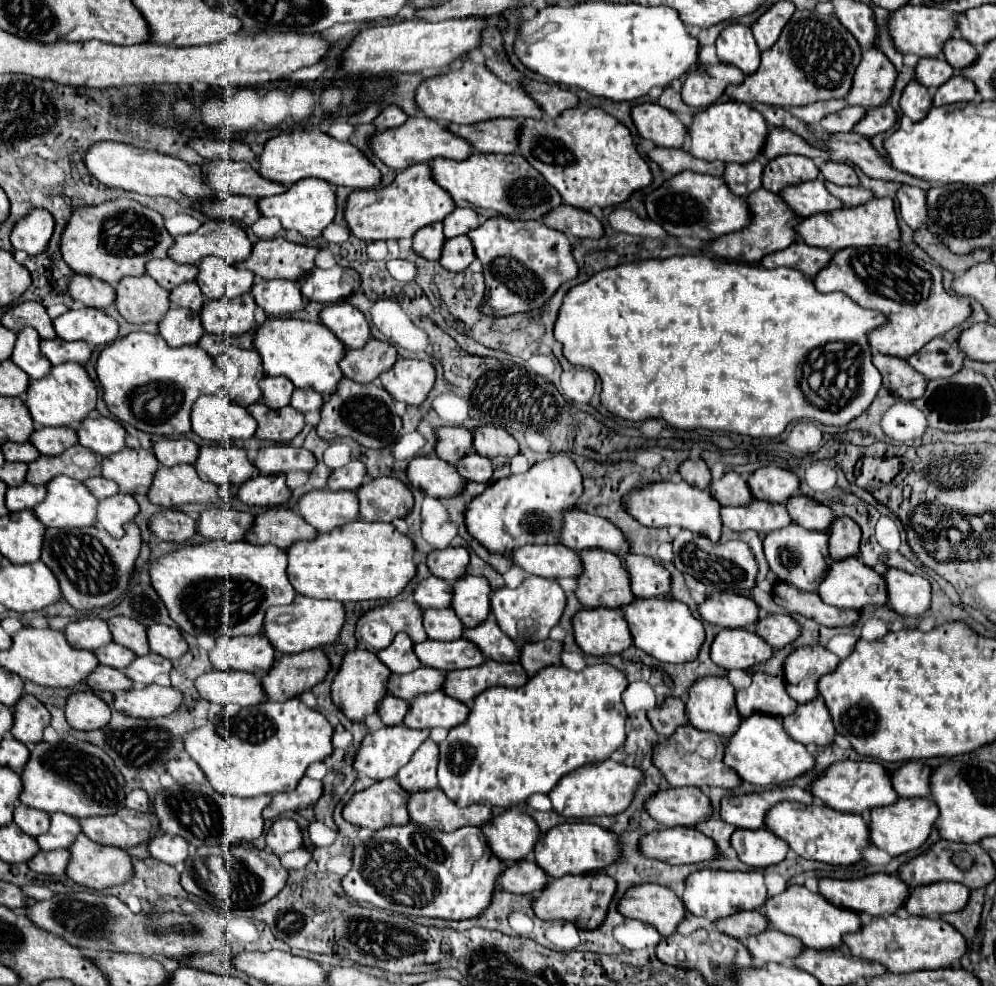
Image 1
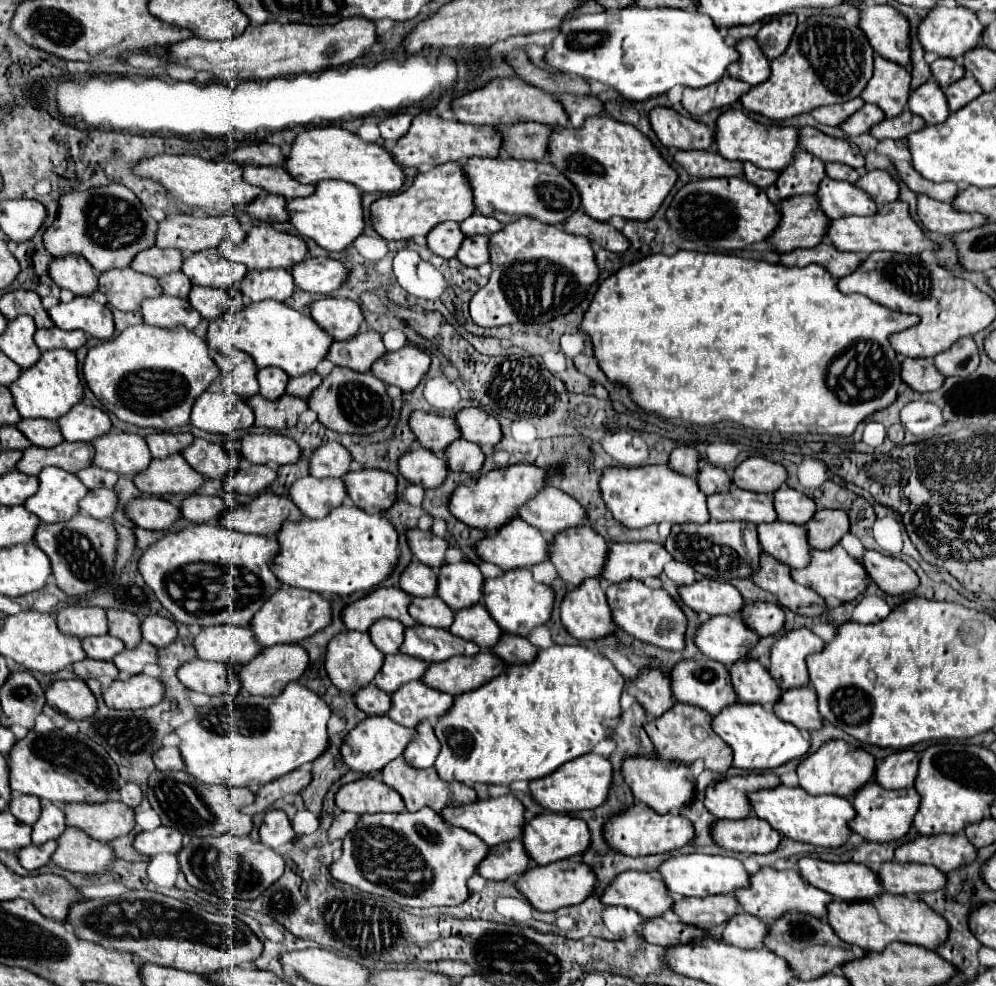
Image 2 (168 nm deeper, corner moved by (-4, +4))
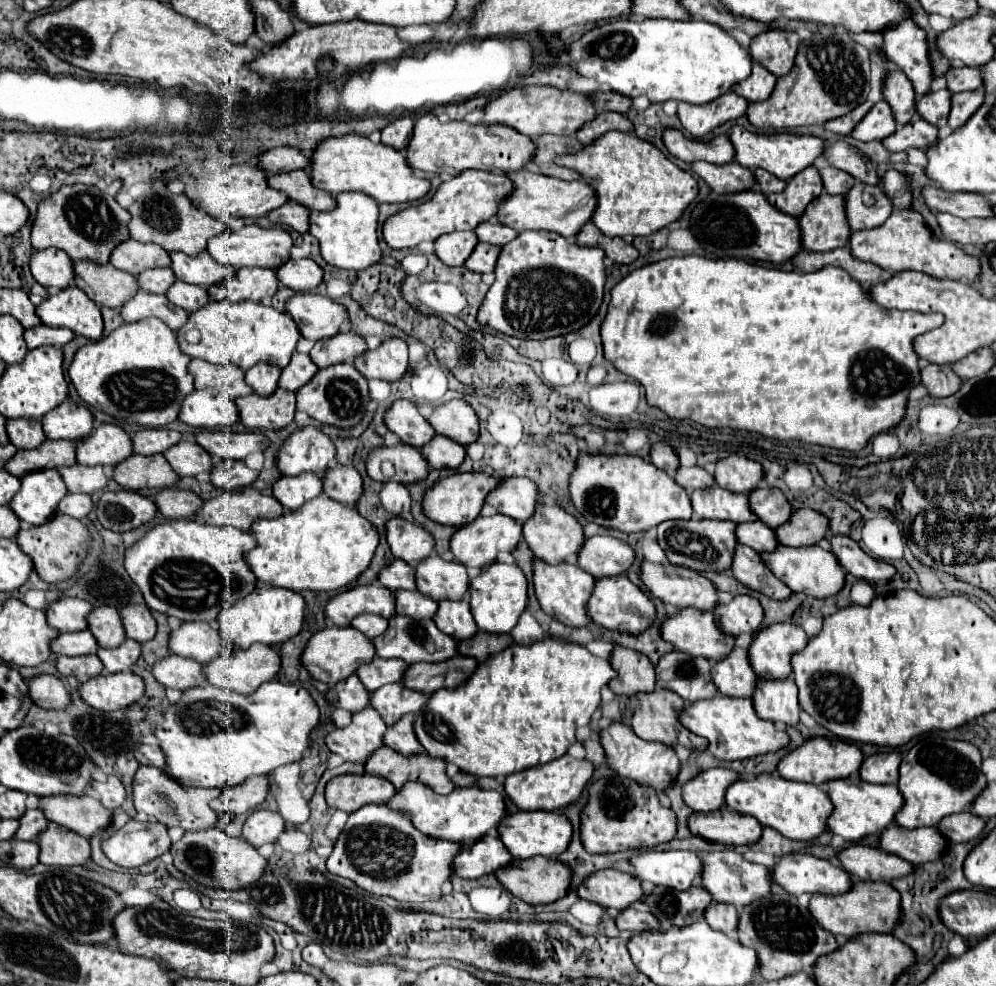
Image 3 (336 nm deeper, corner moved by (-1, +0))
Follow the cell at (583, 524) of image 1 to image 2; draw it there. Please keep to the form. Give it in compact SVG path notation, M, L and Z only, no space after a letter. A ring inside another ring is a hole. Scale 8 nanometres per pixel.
M553 485L543 487L541 493L531 499L523 511L519 511L519 517L537 527L545 537L553 537L571 527L587 525L587 519L583 519L583 507Z

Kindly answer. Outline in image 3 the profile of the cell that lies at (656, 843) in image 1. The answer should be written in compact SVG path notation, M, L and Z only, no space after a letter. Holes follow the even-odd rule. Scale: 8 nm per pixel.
M602 777L586 787L588 801L580 813L580 841L588 853L616 853L626 849L646 849L666 843L676 835L676 815L664 807L652 787L632 783L632 779Z

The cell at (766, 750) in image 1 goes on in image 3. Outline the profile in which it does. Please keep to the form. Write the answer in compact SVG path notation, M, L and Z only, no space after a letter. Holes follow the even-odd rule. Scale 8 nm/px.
M718 693L714 699L686 703L678 719L688 731L692 731L698 737L704 737L708 741L706 751L722 761L748 759L770 751L778 751L788 745L786 731L778 731L772 721L758 719L752 707L752 699L748 697L728 697Z

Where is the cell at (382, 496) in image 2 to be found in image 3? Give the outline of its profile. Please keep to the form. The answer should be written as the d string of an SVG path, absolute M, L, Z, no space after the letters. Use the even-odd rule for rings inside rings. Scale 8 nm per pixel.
M330 463L330 469L322 475L324 493L340 503L356 503L362 493L362 477L354 467Z

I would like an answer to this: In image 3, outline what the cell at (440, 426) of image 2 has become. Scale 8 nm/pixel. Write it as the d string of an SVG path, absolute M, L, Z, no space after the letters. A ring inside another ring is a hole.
M398 399L390 405L390 409L384 413L384 425L396 433L402 443L408 443L412 447L422 447L436 433L418 413L416 405L406 399Z

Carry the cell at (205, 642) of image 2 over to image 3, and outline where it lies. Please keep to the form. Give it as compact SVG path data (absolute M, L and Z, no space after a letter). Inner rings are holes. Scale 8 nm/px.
M182 623L170 633L168 649L174 655L194 659L198 663L208 663L220 655L224 647L224 637L214 623Z

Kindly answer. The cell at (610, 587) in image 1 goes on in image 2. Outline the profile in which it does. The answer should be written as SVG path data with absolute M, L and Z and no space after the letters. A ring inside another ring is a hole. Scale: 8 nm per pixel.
M589 525L569 529L551 539L551 563L559 577L577 587L585 579L603 579L603 563L607 563L609 547L605 539Z

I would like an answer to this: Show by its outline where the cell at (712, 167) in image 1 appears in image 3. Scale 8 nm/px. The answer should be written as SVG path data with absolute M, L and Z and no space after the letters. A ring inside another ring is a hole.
M706 161L692 163L692 171L702 177L716 193L736 193L736 191L750 191L756 181L754 173L742 167L738 161L730 161L726 165L712 165Z

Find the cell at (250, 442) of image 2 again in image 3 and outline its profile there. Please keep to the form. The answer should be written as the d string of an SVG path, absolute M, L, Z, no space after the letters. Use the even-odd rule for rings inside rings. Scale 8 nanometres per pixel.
M200 431L196 433L196 443L210 455L222 459L244 459L250 453L262 451L268 439L260 433L236 433L236 431Z

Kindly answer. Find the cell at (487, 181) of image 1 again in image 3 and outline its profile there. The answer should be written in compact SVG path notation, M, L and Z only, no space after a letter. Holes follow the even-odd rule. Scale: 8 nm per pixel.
M528 169L508 173L508 177L514 181L514 191L500 203L496 217L518 233L526 229L544 229L562 237L574 237L580 227L592 219L592 211L596 211L596 191L592 191L584 181L560 181L548 175L536 175Z

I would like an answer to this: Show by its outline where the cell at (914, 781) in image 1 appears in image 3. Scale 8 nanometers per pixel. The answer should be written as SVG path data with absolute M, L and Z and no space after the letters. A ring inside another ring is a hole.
M874 753L864 757L860 765L860 777L868 783L898 783L898 767L900 767L900 753Z

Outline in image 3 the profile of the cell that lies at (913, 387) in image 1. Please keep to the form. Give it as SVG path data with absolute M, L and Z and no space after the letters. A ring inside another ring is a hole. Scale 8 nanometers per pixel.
M928 365L922 369L922 383L932 397L950 397L960 391L962 379L952 371L950 365Z

